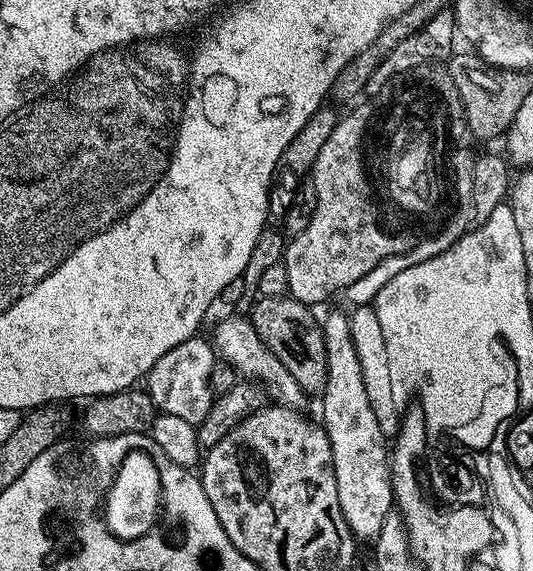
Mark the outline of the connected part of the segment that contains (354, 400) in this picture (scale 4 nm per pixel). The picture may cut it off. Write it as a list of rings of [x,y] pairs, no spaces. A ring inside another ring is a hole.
[[[328,311],[322,315],[324,340],[326,341],[326,365],[328,373],[322,402],[324,420],[322,426],[330,441],[330,453],[334,457],[334,481],[338,485],[338,505],[342,505],[342,517],[352,530],[353,539],[361,544],[375,544],[386,517],[394,513],[392,497],[392,471],[390,468],[390,443],[384,435],[366,393],[362,366],[351,337],[349,312]]]

